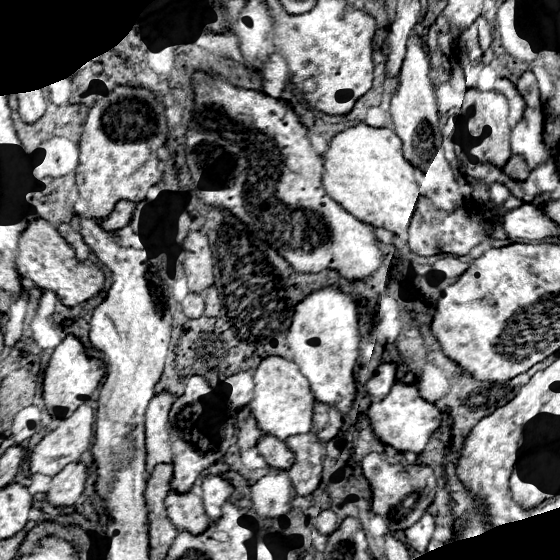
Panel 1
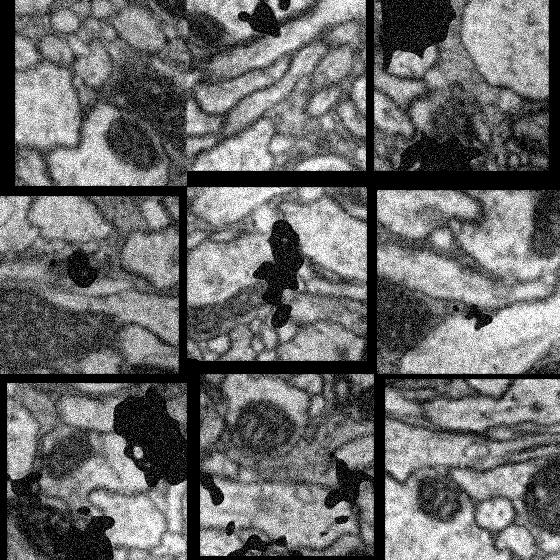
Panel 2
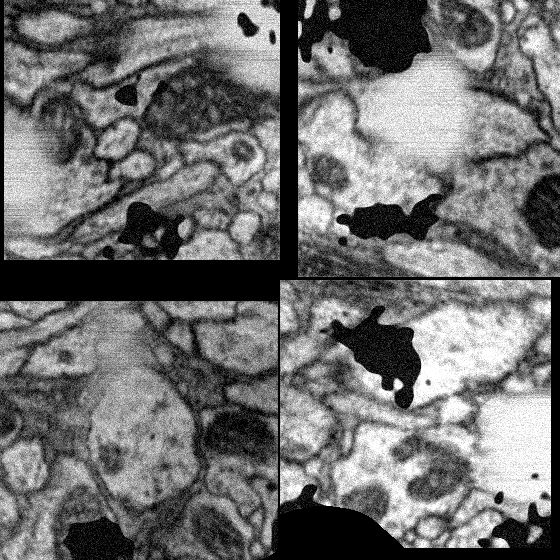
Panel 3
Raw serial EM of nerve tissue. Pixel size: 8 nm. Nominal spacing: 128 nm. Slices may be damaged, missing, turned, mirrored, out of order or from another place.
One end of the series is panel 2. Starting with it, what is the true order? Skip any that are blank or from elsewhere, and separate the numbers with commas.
2, 3, 1

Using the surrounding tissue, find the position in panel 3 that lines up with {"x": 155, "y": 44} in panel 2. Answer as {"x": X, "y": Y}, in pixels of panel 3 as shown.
{"x": 317, "y": 224}

